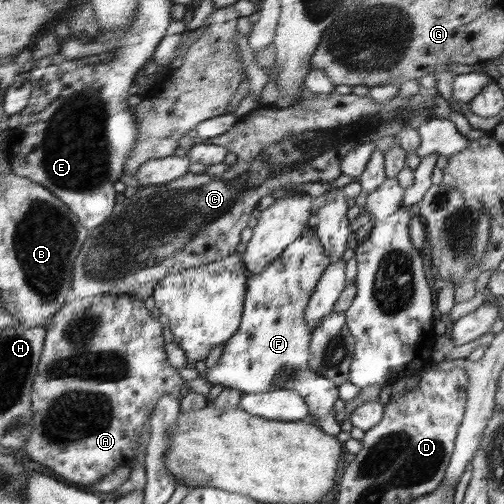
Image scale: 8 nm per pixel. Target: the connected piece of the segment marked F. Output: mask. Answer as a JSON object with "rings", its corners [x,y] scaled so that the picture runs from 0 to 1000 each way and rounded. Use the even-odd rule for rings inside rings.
{"rings":[[[611,456],[583,478],[532,532],[490,556],[488,599],[482,609],[474,661],[444,685],[433,718],[411,730],[409,752],[417,762],[466,770],[484,782],[516,782],[550,770],[585,774],[611,800],[615,825],[633,833],[627,845],[667,865],[677,841],[659,815],[671,794],[671,764],[633,738],[613,730],[615,665],[621,655],[603,631],[635,552],[655,526],[655,506],[623,456]]]}

